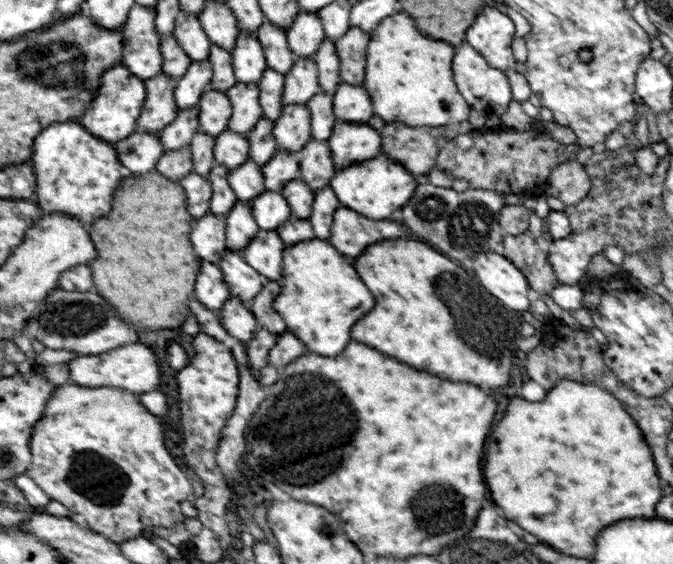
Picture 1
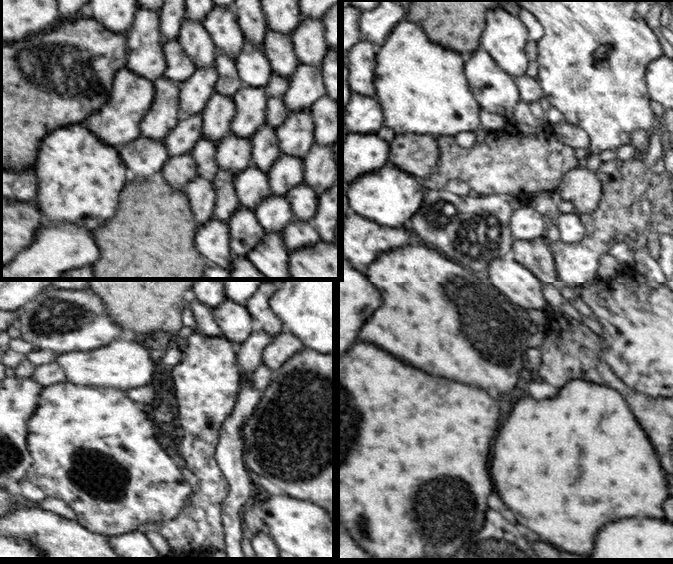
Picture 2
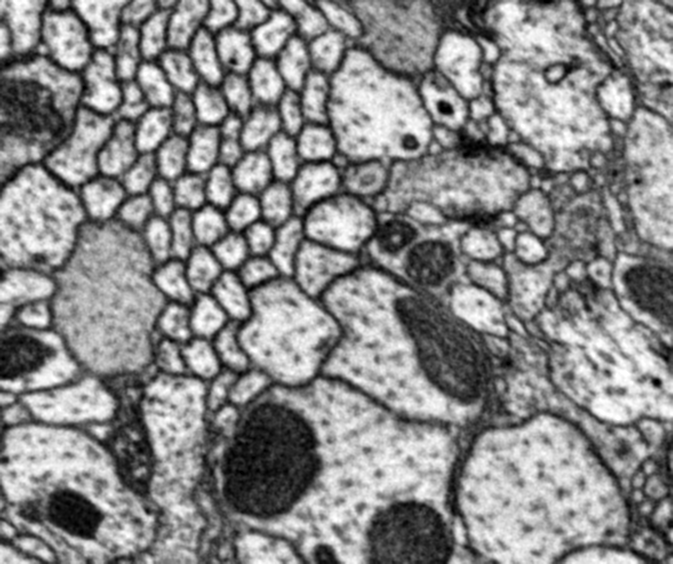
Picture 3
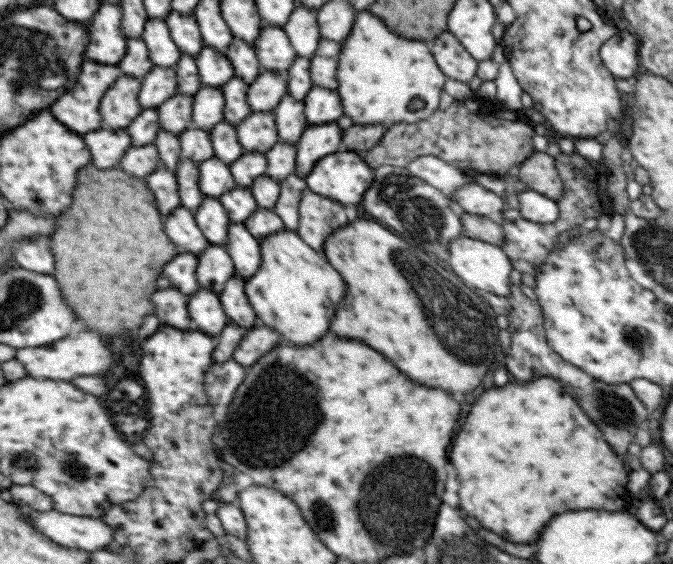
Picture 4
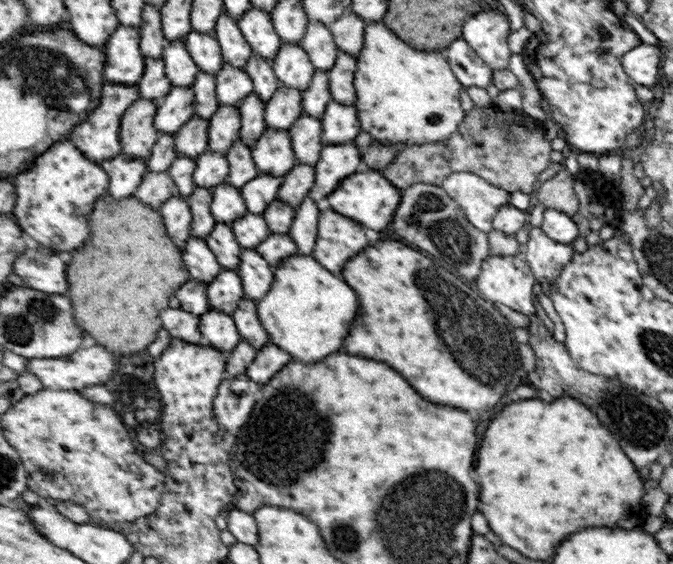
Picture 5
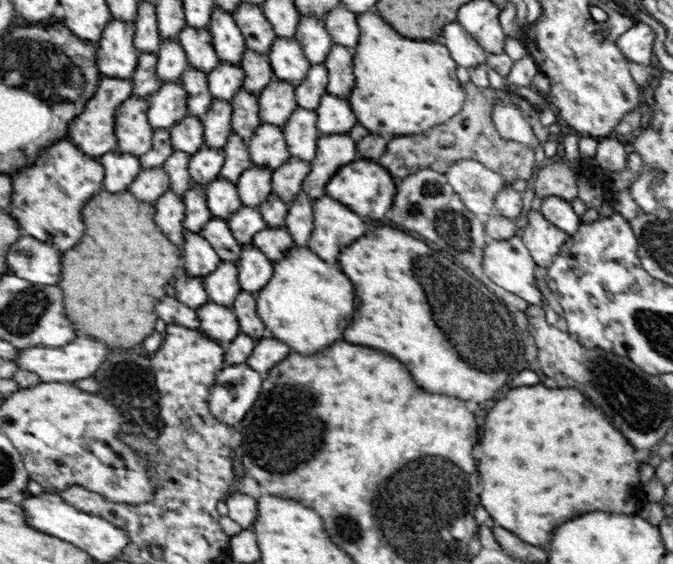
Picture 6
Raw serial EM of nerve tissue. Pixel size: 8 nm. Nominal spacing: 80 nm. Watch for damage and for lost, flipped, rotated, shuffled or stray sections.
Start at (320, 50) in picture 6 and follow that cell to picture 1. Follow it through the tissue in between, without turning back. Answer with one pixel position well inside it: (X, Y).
(336, 17)

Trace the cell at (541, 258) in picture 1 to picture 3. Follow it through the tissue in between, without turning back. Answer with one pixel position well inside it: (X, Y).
(490, 275)

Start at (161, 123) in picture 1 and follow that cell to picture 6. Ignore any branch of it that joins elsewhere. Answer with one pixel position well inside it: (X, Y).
(135, 134)

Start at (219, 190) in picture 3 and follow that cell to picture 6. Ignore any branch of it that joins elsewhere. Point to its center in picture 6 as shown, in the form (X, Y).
(237, 151)

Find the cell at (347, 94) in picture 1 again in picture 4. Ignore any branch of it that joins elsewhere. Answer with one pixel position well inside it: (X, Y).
(324, 106)

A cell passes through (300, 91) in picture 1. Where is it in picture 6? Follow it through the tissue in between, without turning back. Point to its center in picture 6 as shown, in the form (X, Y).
(279, 102)

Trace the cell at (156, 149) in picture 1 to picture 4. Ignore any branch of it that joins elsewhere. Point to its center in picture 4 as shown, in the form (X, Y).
(109, 144)

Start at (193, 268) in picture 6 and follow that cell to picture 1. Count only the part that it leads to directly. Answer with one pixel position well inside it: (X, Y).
(211, 231)

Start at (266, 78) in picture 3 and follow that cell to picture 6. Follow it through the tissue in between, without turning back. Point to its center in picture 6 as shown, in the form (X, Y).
(291, 65)

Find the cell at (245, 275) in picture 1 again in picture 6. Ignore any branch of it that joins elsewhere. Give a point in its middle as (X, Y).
(224, 286)

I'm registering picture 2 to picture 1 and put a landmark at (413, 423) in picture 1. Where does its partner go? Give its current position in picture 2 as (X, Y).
(422, 421)

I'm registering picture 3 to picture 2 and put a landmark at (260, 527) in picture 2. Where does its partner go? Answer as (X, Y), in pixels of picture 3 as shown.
(235, 561)

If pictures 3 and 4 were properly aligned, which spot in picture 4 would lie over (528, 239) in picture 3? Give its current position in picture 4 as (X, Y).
(536, 198)

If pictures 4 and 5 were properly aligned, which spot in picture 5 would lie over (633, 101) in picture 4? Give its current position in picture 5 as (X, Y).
(655, 113)

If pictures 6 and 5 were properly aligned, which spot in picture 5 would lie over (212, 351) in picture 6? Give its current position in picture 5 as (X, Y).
(210, 362)

